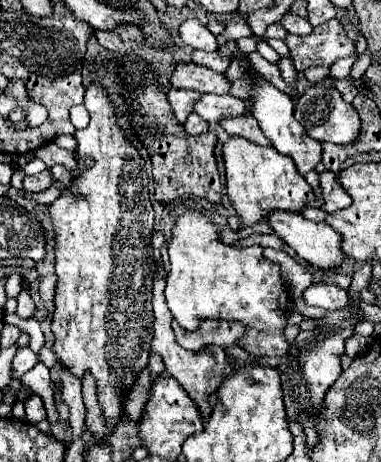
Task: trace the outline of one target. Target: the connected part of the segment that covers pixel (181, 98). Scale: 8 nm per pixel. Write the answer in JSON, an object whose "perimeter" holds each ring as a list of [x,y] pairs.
{"perimeter":[[[170,89],[168,91],[168,101],[174,109],[174,115],[180,123],[186,121],[186,117],[194,111],[194,103],[200,99],[202,95],[198,91],[188,91],[188,89]]]}

